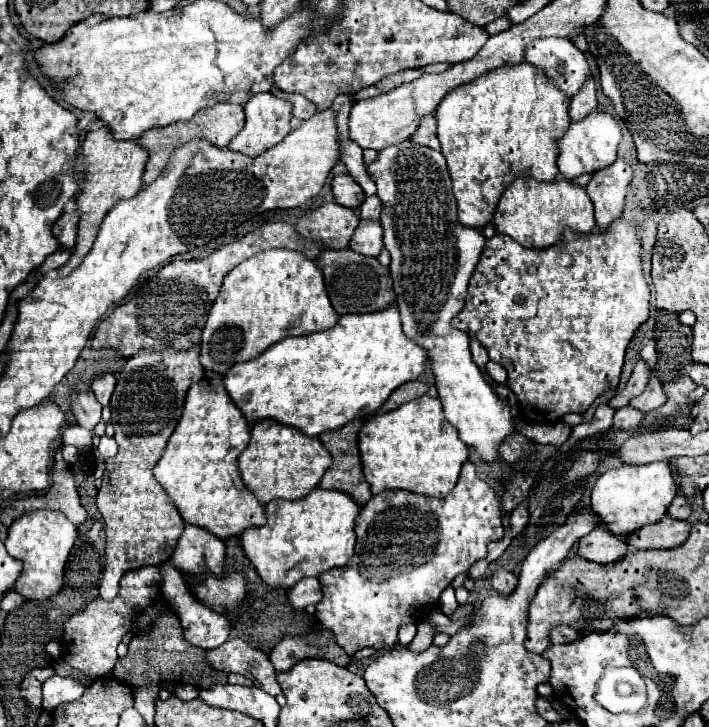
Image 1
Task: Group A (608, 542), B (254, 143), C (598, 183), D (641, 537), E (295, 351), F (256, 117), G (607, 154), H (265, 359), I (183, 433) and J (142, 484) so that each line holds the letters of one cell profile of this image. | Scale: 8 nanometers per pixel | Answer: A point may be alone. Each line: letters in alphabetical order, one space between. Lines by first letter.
A
B F
C
D
E H
G
I
J

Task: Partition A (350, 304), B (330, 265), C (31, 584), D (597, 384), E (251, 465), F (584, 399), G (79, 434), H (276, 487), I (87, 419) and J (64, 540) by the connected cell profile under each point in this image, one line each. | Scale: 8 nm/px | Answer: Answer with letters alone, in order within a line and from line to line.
A B
C J
D F
E H
G
I

